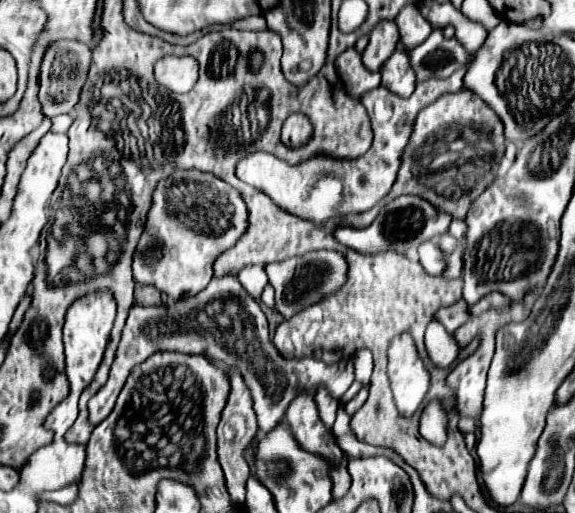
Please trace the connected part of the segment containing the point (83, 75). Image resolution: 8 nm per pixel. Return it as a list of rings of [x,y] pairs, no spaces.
[[[59,40],[47,50],[47,54],[43,58],[43,66],[41,66],[41,90],[39,90],[43,114],[69,114],[69,112],[73,112],[75,104],[79,102],[81,88],[87,80],[89,66],[91,66],[91,50],[89,50],[89,46],[85,46],[81,42]]]

